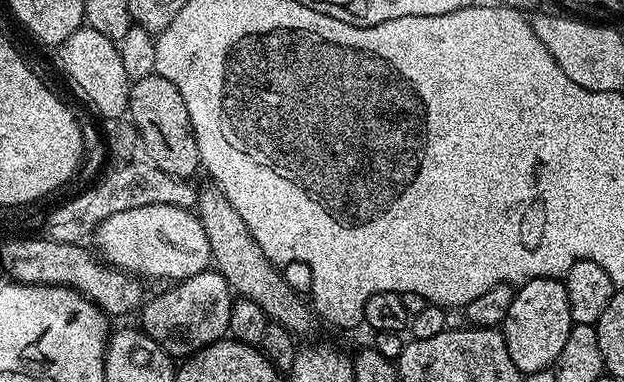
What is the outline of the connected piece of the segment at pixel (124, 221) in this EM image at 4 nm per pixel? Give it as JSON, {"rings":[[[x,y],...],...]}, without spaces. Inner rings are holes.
{"rings":[[[154,204],[118,212],[102,221],[92,238],[107,265],[144,280],[170,278],[168,281],[179,282],[198,275],[213,261],[208,236],[197,215],[182,206]],[[197,246],[198,250],[194,250]]]}

